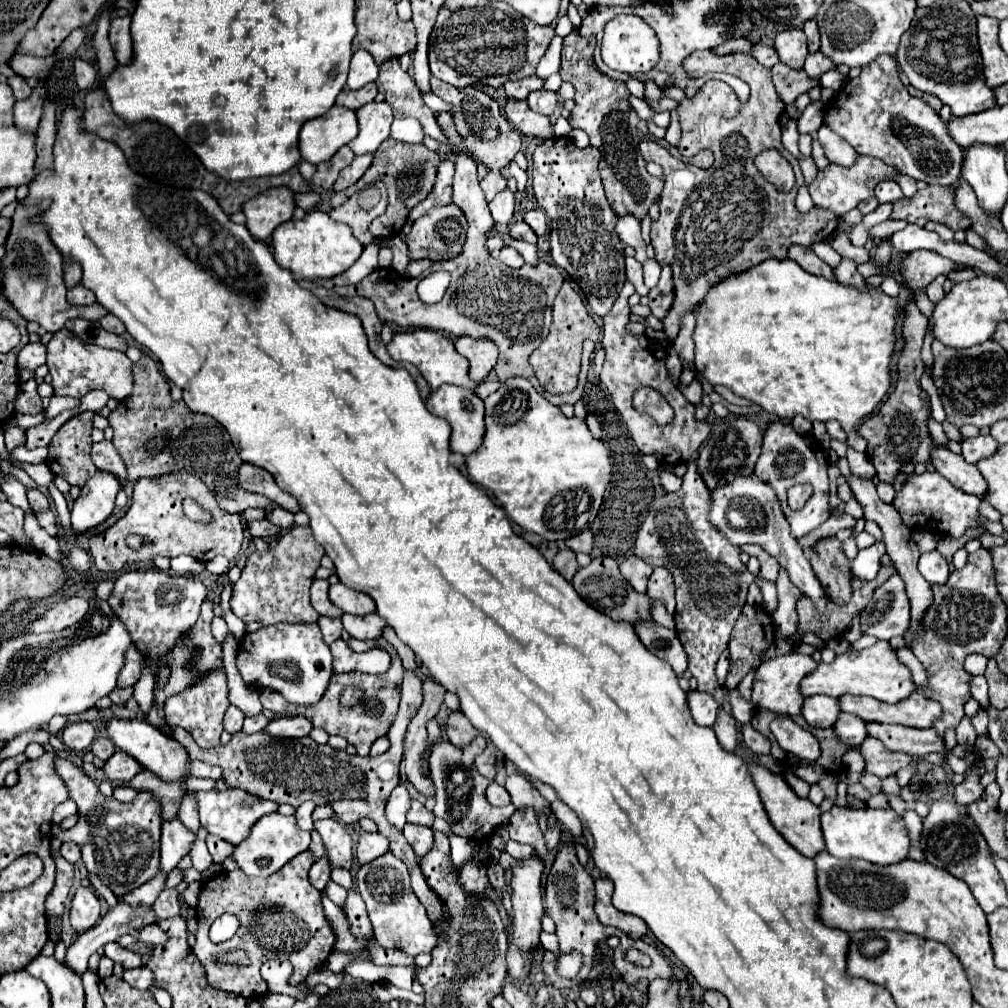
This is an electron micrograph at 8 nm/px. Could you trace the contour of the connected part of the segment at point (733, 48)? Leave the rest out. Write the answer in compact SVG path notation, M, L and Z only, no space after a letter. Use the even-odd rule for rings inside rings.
M730 39L728 43L722 43L714 49L716 55L730 55L730 53L750 53L752 41L748 39Z

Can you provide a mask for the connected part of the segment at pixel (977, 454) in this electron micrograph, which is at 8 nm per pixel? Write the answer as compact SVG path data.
M978 435L978 437L968 437L962 443L962 455L968 463L976 463L982 457L988 457L996 451L998 443L990 435Z

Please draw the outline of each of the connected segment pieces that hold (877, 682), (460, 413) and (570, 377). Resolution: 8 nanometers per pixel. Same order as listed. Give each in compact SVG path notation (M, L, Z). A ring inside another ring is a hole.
M878 641L876 645L862 651L848 651L836 655L832 663L818 663L818 667L800 681L800 693L804 697L808 695L840 697L852 693L852 695L868 695L884 703L896 703L906 699L914 691L916 685L912 683L910 669L896 659L896 653L888 645L888 641Z
M442 385L436 391L432 391L424 403L432 415L444 417L450 423L450 427L452 427L450 449L454 453L470 455L472 451L476 451L480 447L482 435L484 435L484 403L482 403L482 399L476 397L476 393L472 389L464 389L464 387L456 387L456 385Z
M564 281L562 289L556 295L554 311L552 311L552 327L550 335L544 343L530 355L530 365L544 391L548 393L568 393L576 387L578 371L580 371L580 357L582 357L582 343L586 339L598 339L600 327L596 319L588 313L582 297L572 289L570 281Z

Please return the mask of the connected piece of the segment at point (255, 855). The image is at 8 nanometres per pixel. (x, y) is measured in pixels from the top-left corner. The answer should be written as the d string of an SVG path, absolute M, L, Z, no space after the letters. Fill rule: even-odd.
M270 813L260 817L252 827L250 827L250 835L238 843L234 847L232 859L236 861L236 865L250 877L268 877L272 873L276 873L282 865L286 865L292 857L296 857L298 853L302 853L304 849L308 849L310 845L310 833L302 831L296 825L294 815L284 817L280 813Z

